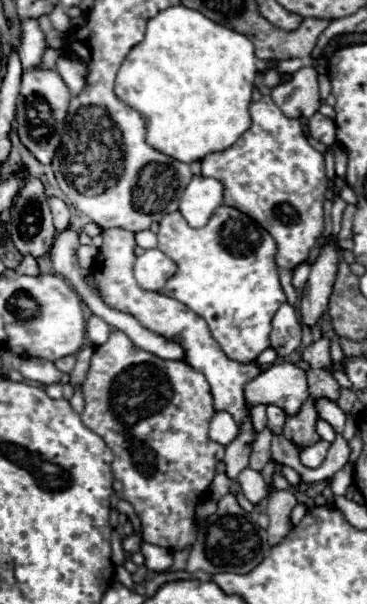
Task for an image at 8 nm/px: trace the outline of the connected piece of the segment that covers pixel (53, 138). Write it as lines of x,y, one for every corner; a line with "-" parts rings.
34,67
34,69
28,69
22,73
20,95
24,99
24,109
16,111
18,135
20,135
22,143
36,155
36,159
40,163
48,165
54,157
56,147
60,145
60,133
64,129
62,123
64,123
72,95
56,69
42,69
42,67

